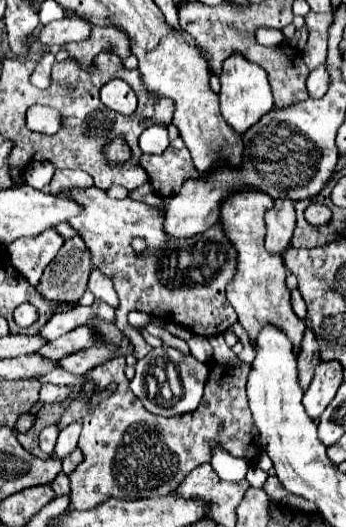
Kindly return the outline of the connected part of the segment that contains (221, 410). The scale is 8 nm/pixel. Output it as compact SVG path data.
M116 356L92 368L88 376L94 380L96 390L104 390L110 380L118 384L118 390L108 400L100 402L96 410L88 410L88 400L82 400L82 396L76 394L56 424L62 430L78 418L84 422L78 442L84 460L70 474L70 502L76 510L92 510L110 498L138 500L148 496L168 496L180 486L180 480L184 480L188 472L212 460L212 444L220 444L220 448L226 452L244 456L250 462L254 462L256 454L262 452L246 396L246 380L250 372L248 364L230 368L210 360L210 376L204 386L204 398L200 406L194 412L170 418L156 416L148 412L144 404L140 404L140 400L128 388L124 368L124 356Z

